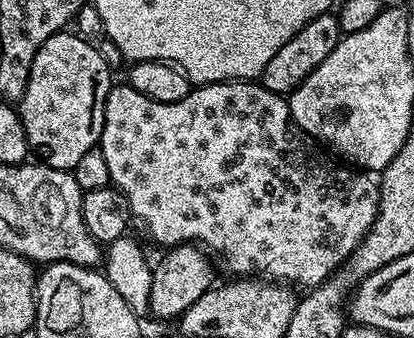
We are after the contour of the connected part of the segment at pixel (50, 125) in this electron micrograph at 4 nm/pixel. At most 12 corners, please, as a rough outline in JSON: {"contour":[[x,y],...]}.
{"contour":[[88,40],[40,45],[16,110],[27,148],[73,172],[112,80]]}

